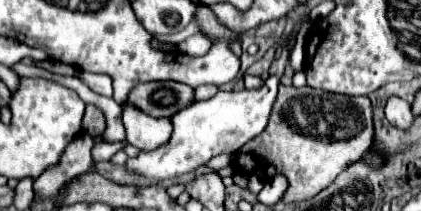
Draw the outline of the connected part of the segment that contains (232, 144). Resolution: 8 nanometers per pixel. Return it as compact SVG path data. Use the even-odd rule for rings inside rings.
M270 76L262 88L258 90L220 90L214 98L194 102L188 108L174 114L172 120L172 136L168 144L154 148L152 152L138 152L138 156L128 158L126 170L144 176L150 180L174 180L186 174L194 174L200 166L206 166L214 156L224 152L238 152L246 142L256 138L268 122L272 104L276 100L280 78Z

